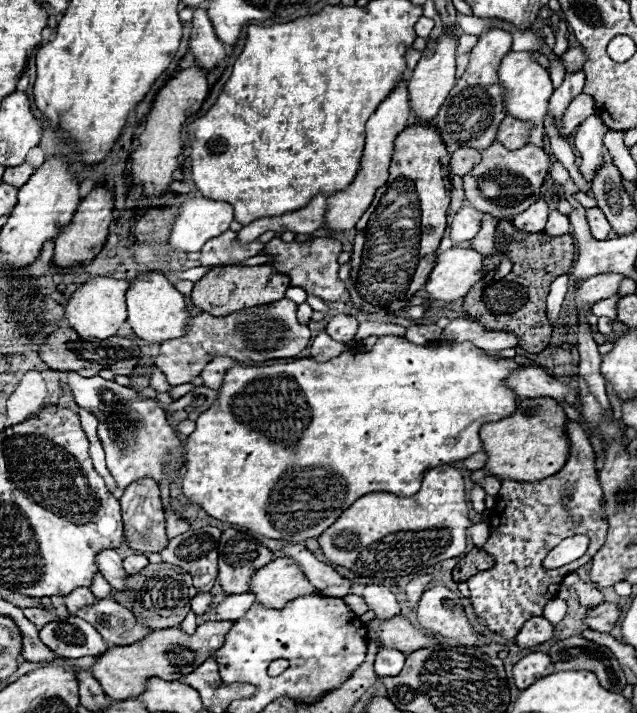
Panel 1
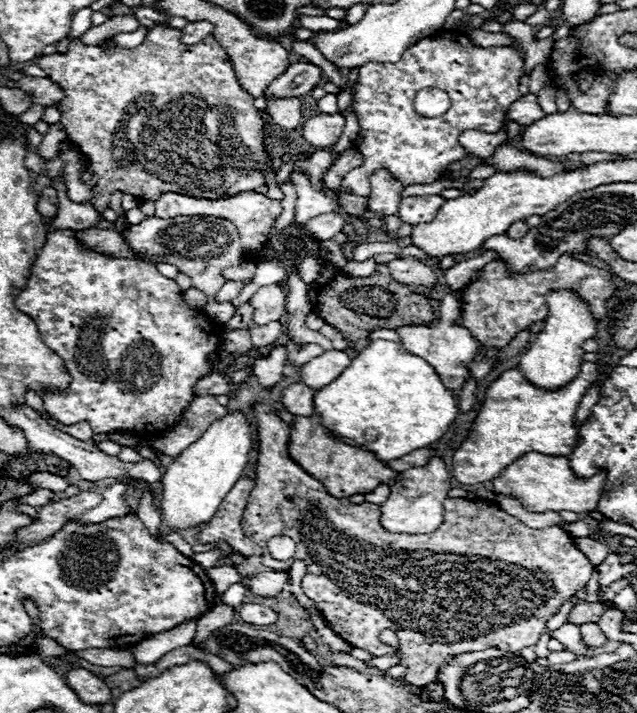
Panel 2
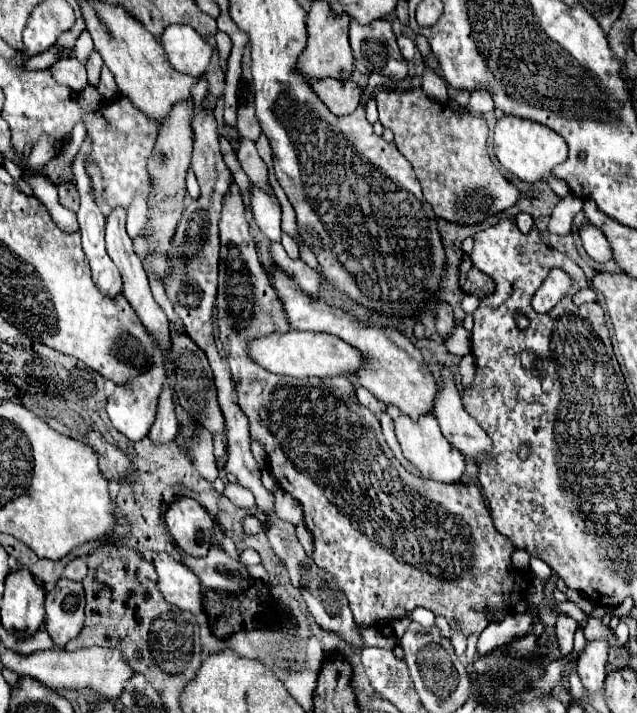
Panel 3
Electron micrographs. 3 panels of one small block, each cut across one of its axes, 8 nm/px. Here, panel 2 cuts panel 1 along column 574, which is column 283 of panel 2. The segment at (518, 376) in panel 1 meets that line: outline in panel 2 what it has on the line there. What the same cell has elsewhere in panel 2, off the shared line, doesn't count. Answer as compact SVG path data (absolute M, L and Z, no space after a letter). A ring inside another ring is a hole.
M296 382L282 390L284 408L294 416L312 416L314 414L312 400L314 400L314 392L302 382Z

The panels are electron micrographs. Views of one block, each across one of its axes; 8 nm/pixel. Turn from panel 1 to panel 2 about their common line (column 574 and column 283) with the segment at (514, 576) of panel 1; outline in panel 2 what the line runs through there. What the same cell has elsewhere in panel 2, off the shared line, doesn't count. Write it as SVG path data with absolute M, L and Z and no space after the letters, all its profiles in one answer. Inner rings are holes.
M256 404L254 406L254 420L258 426L258 440L260 440L260 454L258 454L258 466L256 466L256 486L248 498L248 506L244 508L242 514L242 530L248 538L252 538L254 542L258 542L258 546L266 548L266 540L270 540L272 536L290 536L296 542L296 554L290 560L274 560L268 552L262 554L262 562L264 566L270 566L274 570L288 570L290 564L294 560L304 560L308 564L308 572L302 578L302 590L304 594L314 600L314 604L320 608L322 616L326 618L326 622L334 628L336 634L340 634L342 638L346 638L354 648L364 648L370 650L374 656L384 656L384 654L392 654L394 648L380 642L378 634L382 630L394 630L398 640L400 640L400 650L402 650L402 664L408 666L408 672L404 674L404 680L410 682L412 686L426 686L430 682L436 682L438 678L438 668L448 664L452 660L452 656L456 654L464 654L464 652L474 652L474 650L486 650L486 648L498 648L504 652L514 652L518 654L522 648L532 646L538 642L540 634L546 628L548 618L552 618L554 614L558 614L560 606L570 600L572 596L576 596L578 590L582 590L592 572L594 572L594 564L576 548L574 538L562 530L560 526L548 526L548 528L528 528L526 524L522 524L518 518L506 514L502 508L498 508L496 504L488 502L488 500L466 500L466 498L446 498L444 502L444 522L438 530L430 532L430 534L390 534L388 530L382 528L380 524L380 506L378 504L352 504L348 498L334 498L326 492L324 484L318 482L316 478L312 478L306 470L302 470L288 454L288 440L290 440L290 426L284 424L276 412L272 412L270 408Z

